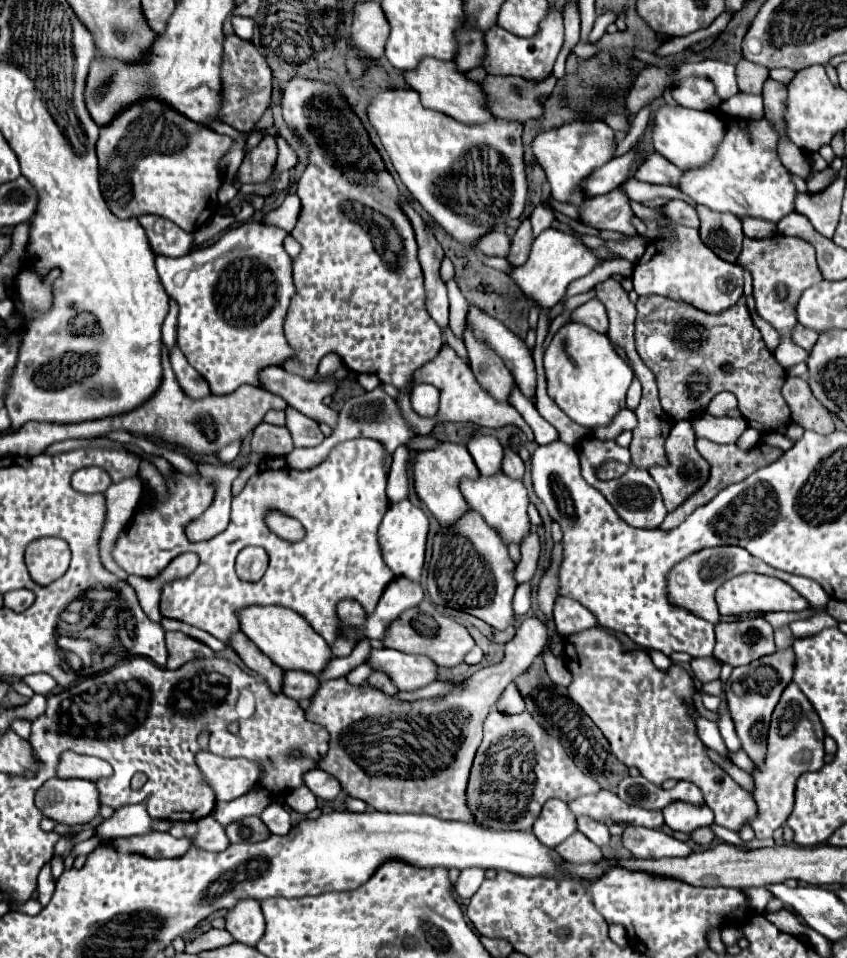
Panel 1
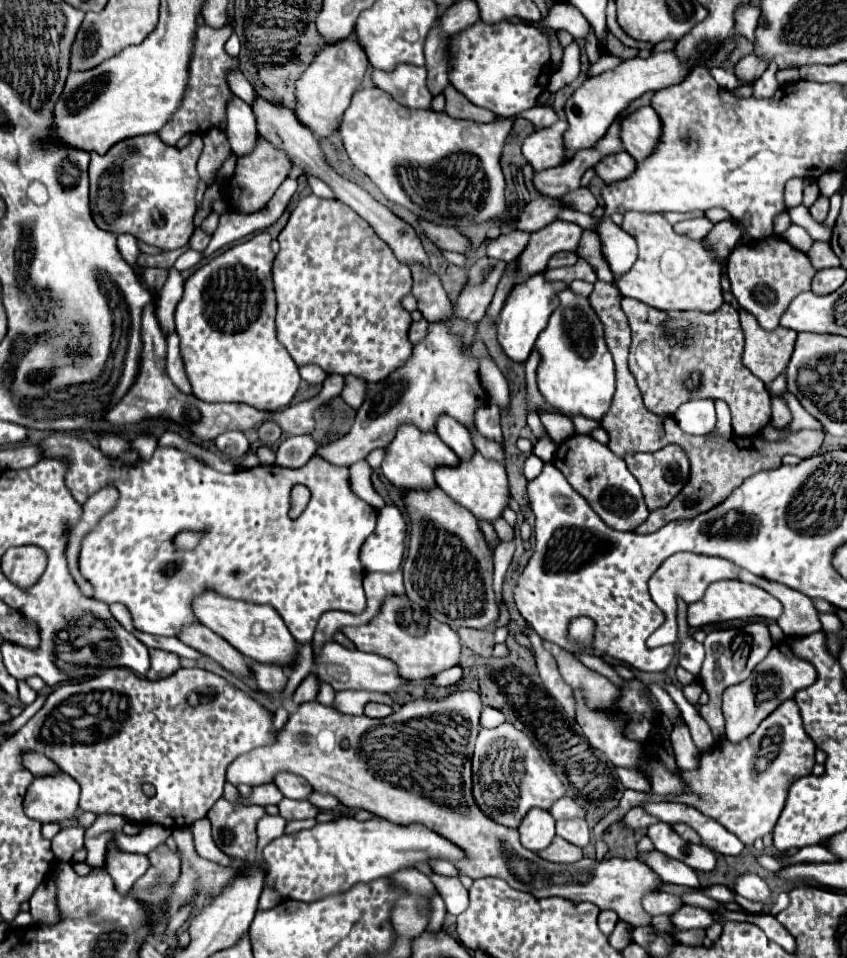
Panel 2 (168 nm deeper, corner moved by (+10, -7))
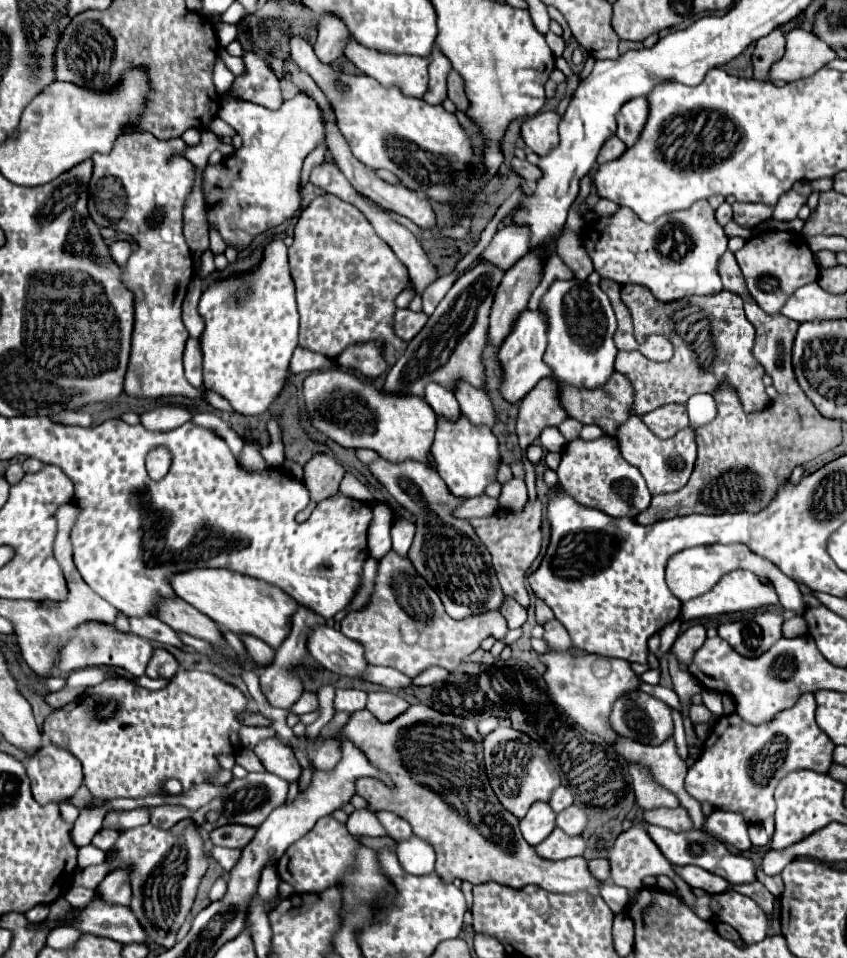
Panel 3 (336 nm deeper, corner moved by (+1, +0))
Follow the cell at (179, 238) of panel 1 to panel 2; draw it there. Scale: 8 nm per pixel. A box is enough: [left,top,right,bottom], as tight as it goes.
[117,235,139,267]

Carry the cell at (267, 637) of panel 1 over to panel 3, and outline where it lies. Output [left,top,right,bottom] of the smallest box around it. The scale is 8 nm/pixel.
[172,568,298,648]

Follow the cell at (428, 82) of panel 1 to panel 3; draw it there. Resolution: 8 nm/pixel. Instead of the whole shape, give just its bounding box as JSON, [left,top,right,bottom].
[344,40,428,98]

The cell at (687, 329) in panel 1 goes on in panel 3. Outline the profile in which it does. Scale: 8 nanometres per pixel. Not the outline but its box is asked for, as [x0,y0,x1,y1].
[616,286,770,414]

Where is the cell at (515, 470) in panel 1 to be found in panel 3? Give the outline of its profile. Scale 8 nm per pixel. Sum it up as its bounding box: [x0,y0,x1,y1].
[454,386,496,428]

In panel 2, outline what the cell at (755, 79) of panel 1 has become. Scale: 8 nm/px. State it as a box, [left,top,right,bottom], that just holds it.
[735,53,767,81]

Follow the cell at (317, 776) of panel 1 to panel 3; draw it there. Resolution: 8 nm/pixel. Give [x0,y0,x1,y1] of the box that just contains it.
[254,738,302,784]

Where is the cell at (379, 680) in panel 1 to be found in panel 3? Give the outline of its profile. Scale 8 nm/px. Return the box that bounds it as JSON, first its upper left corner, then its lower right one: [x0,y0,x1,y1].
[366,692,410,722]

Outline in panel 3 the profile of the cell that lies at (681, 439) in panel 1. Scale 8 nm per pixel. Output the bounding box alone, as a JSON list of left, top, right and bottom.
[616,416,696,496]

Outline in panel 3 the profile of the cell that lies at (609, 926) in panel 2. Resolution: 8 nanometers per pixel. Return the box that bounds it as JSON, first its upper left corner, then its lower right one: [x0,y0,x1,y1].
[600,882,628,914]

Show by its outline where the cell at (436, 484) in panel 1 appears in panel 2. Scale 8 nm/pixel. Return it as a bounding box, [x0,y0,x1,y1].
[381,425,459,491]

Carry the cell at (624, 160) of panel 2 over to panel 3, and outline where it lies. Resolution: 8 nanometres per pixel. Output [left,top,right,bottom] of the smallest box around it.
[598,138,626,164]

